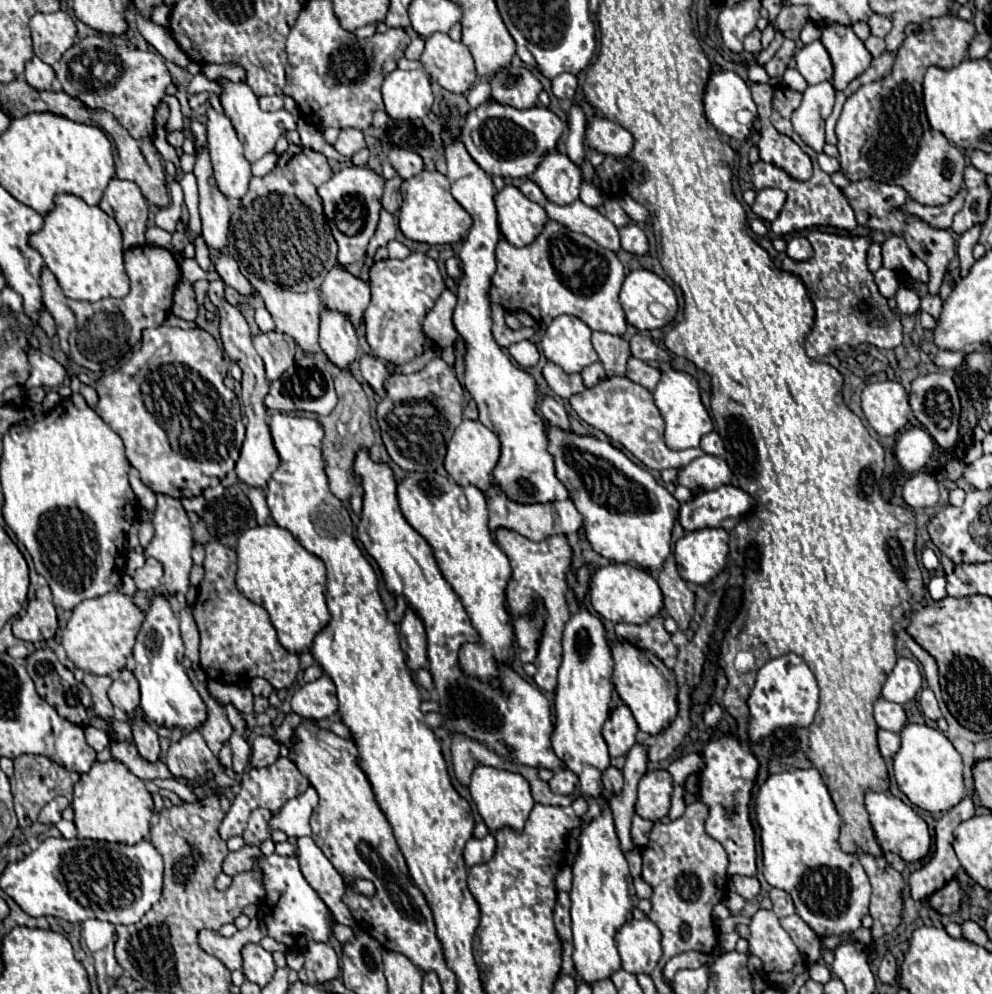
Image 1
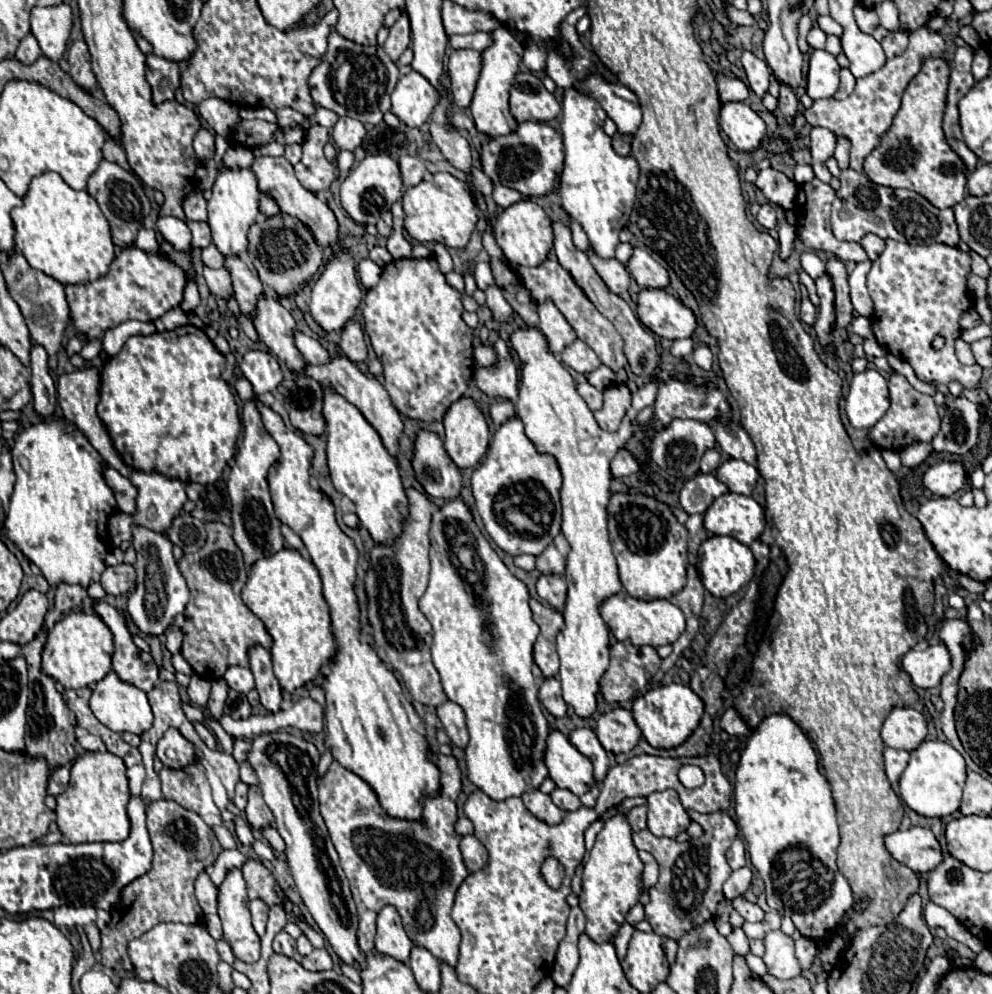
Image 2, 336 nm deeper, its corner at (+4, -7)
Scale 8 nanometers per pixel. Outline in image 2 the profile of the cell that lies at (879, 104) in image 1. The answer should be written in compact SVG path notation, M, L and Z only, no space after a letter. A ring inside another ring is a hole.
M929 56L903 92L901 108L895 114L891 128L883 134L879 148L863 160L863 174L871 182L889 188L913 190L927 198L935 208L951 208L961 202L967 184L965 166L949 148L941 130L949 74L951 66L945 58Z

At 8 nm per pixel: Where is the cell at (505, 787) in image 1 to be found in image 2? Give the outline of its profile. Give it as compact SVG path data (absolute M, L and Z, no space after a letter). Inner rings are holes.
M453 498L441 506L431 518L431 576L427 592L419 600L419 608L433 626L431 656L433 664L441 676L443 690L449 700L457 702L465 716L469 728L467 754L467 778L479 790L483 790L491 800L507 800L521 796L529 790L541 786L547 778L547 768L543 764L545 738L549 734L549 724L541 712L537 700L539 684L531 674L533 666L533 642L539 634L529 608L529 590L515 578L507 566L501 562L497 552L481 534L473 520L469 506L461 498ZM461 570L473 570L473 576L463 576Z

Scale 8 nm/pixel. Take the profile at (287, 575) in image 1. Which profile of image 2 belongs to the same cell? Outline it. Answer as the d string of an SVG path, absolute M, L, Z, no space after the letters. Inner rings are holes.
M283 548L275 556L257 560L249 570L241 598L245 606L263 620L267 632L273 636L271 660L283 690L293 692L311 682L321 666L333 658L335 640L329 630L331 618L321 592L319 570L299 550Z

